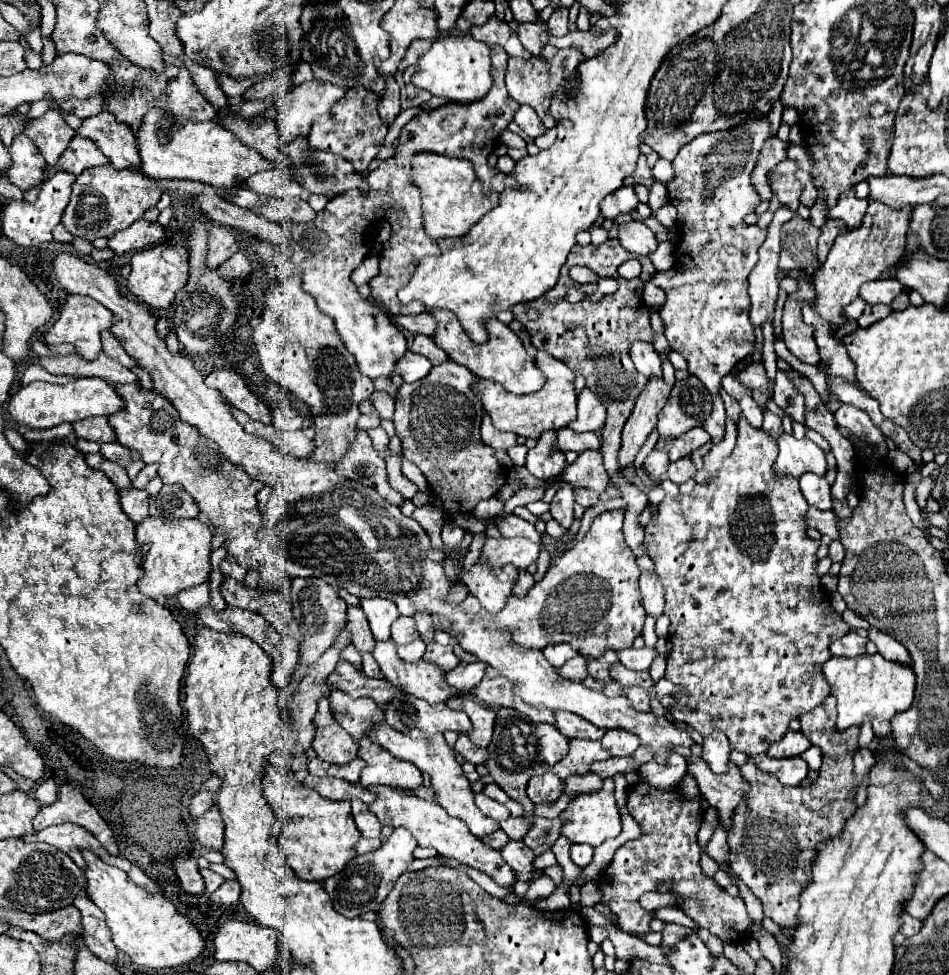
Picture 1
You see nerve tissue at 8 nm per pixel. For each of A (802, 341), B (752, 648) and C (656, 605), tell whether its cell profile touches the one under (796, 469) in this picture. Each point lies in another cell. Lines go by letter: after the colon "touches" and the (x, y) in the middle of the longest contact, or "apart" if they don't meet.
A: apart
B: touches (774, 465)
C: apart

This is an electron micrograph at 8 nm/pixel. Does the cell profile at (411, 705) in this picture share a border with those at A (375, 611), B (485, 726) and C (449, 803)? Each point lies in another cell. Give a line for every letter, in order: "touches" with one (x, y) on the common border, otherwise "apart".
A: apart
B: touches (465, 713)
C: touches (408, 735)

